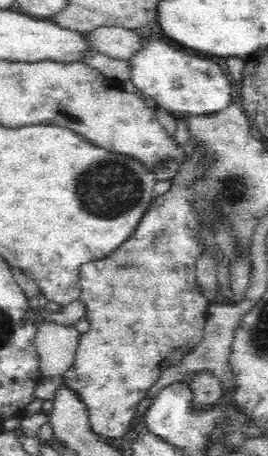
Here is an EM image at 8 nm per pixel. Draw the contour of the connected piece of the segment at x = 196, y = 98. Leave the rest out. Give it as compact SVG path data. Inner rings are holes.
M156 37L142 40L132 58L128 58L130 79L138 92L151 96L157 108L178 115L209 115L227 108L233 98L234 86L226 70L216 62L204 60L198 54L178 50L168 42Z

